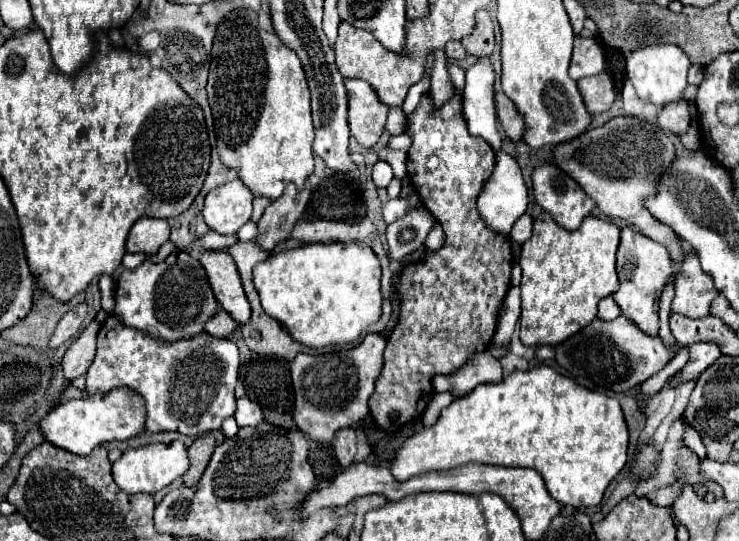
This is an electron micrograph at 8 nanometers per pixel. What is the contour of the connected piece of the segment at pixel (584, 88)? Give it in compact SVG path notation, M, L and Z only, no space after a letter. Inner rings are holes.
M607 73L585 77L585 79L577 81L577 87L579 87L585 107L589 109L591 115L607 111L617 97L617 93L613 91L613 81Z

